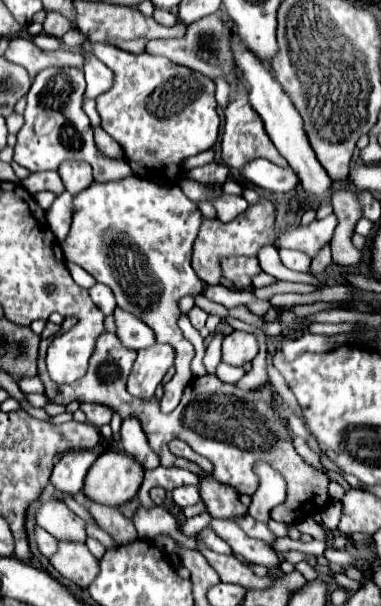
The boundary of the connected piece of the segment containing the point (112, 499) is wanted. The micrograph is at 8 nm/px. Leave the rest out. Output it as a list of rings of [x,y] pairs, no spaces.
[[[109,449],[99,455],[95,467],[87,473],[85,495],[93,501],[117,507],[133,499],[143,483],[143,465],[121,449]]]

